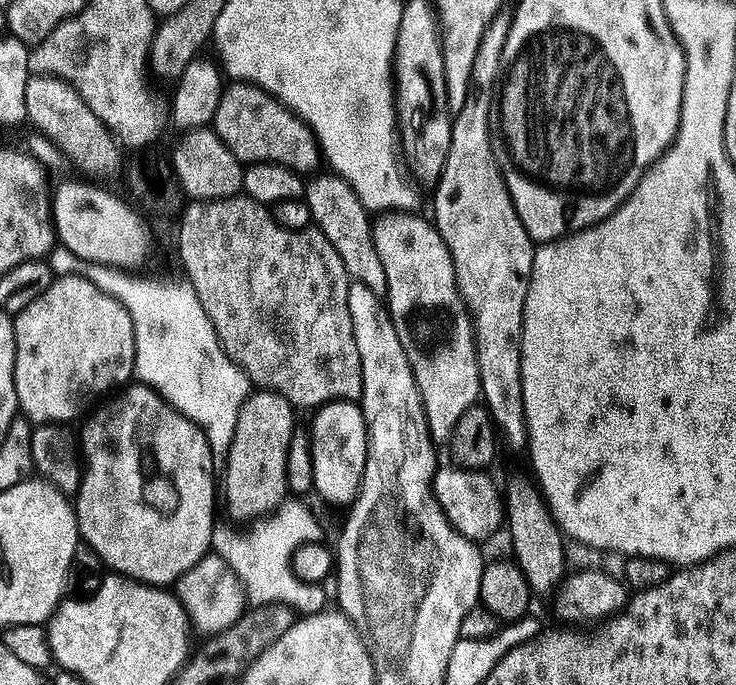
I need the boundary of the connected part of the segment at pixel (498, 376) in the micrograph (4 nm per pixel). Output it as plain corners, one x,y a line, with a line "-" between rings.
511,11
498,14
488,25
486,34
478,46
478,58
474,60
472,89
466,98
466,106
455,113
452,121
452,145
450,158
444,167
440,183
435,185
436,216
434,223
452,255
456,267
456,281
464,304
472,313
472,327
476,330
476,349
478,350
478,366
480,367
480,395
483,403
490,410
492,420
502,433
502,440
516,452
524,452
528,447
528,423
526,422
526,406
522,398
522,342
524,341
524,311
526,298
532,281
534,258
537,245
526,234
526,226
516,213
514,202
510,198
510,190
504,181
504,168
501,159
496,156
492,145
492,121
494,105
498,100
498,85
504,71
504,55
506,42
512,29

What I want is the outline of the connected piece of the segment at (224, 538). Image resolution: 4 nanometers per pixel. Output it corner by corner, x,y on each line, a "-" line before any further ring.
289,498
276,509
270,516
263,520
257,520
247,529
245,536
239,536
230,529
221,527
212,539
212,547
215,555
221,556
234,570
234,574
244,583
244,590
249,605
259,606
262,604
284,604
297,614
315,614
323,612
329,607
328,596
323,587
314,584
304,584
294,574
292,559
294,554
303,544
318,544
325,539
324,528
316,521
316,516
307,508
307,503
296,498

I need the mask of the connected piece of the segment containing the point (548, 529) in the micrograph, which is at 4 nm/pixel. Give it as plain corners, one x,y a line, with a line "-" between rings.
512,476
506,488
506,528
512,531
512,548
516,551
515,563
526,574
533,597
551,597
566,579
564,572
564,543
566,537
552,517
537,481
524,476

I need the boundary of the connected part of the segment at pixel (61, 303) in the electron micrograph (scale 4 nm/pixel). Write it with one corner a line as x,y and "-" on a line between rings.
81,276
57,278
50,286
50,290
46,290
46,294
38,298
38,302
31,304
21,316
15,317
14,323
16,393
20,412
33,425
73,422
72,420
78,419
88,407
91,409
99,396
107,397
123,389
133,379
136,370
134,322
126,306
122,306
122,302
110,298
110,294
102,294
102,290
98,290
98,286
94,286
94,282
86,278

